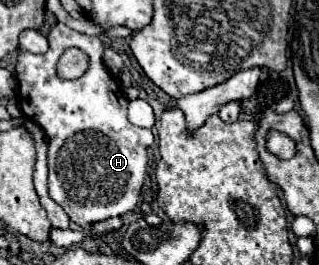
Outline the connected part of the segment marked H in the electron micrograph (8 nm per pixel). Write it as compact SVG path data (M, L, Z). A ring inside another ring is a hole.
M55 24L49 32L49 50L45 54L31 54L19 50L17 68L19 80L19 106L21 112L41 126L49 142L49 196L67 212L71 222L79 226L89 226L105 218L123 216L131 212L141 194L141 186L147 174L147 148L153 142L151 130L133 126L127 120L127 96L123 94L119 82L103 64L103 42L97 36L87 36L77 30L71 30L65 24ZM67 48L79 48L89 56L89 68L77 80L61 80L55 72L57 58Z

